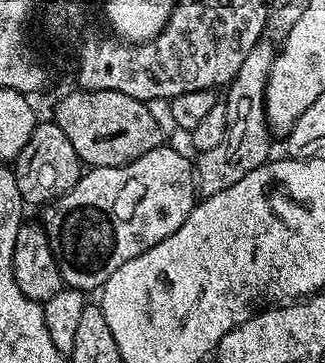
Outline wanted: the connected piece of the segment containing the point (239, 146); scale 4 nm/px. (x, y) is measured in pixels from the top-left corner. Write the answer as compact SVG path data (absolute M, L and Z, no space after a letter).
M261 81L250 82L242 94L242 111L229 119L226 135L216 148L199 153L196 158L196 190L199 195L209 196L216 192L224 192L236 184L236 180L244 180L248 172L262 166L271 157L270 141L272 135L266 124L264 109L264 86Z

